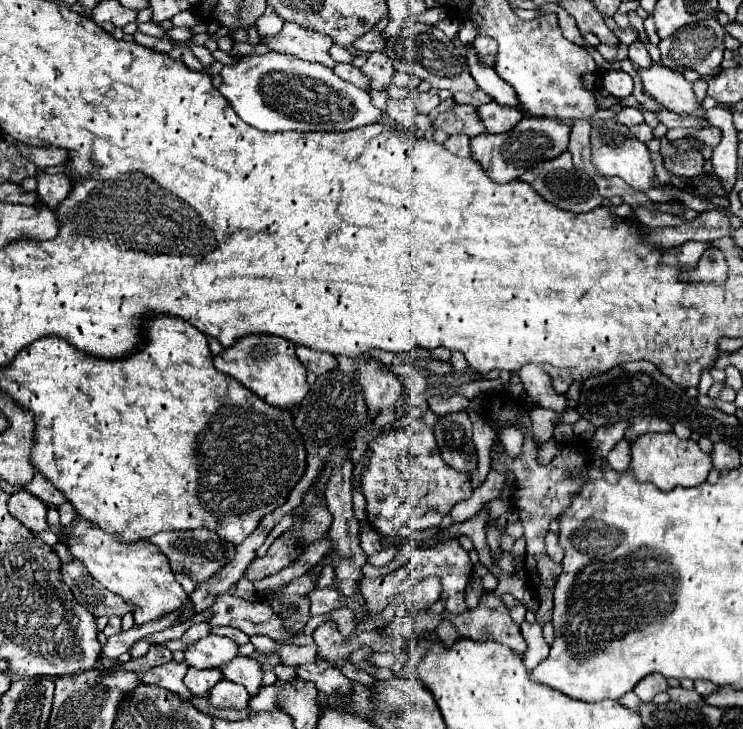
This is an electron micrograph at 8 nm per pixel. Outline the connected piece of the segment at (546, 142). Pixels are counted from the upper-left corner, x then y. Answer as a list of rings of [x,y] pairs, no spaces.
[[[525,116],[515,128],[503,134],[481,134],[471,138],[471,152],[473,158],[481,164],[481,168],[489,174],[493,182],[509,182],[519,178],[531,166],[557,158],[559,154],[567,152],[571,136],[571,124],[557,118],[539,118],[539,116]]]

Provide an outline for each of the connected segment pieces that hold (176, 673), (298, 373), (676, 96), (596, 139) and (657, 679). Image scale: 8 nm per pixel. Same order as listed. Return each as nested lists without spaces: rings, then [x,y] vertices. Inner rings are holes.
[[[169,662],[169,664],[163,664],[163,666],[157,666],[149,672],[143,672],[141,674],[141,680],[145,684],[155,684],[155,686],[161,686],[177,696],[181,696],[181,700],[185,702],[191,702],[193,696],[189,692],[189,688],[185,688],[183,684],[183,676],[185,676],[187,668],[183,668],[183,664],[177,664],[177,662]]]
[[[243,336],[213,358],[215,368],[239,380],[267,404],[293,412],[309,392],[307,370],[295,356],[295,344],[281,336]]]
[[[651,64],[647,70],[635,68],[641,76],[643,88],[661,102],[667,110],[675,114],[691,114],[697,118],[705,118],[707,110],[703,104],[695,98],[693,84],[689,84],[679,72],[673,72],[661,64]]]
[[[613,120],[595,122],[591,130],[591,152],[593,164],[603,176],[619,176],[637,192],[647,192],[649,188],[653,188],[655,168],[651,162],[651,152],[627,126],[621,126]]]
[[[649,674],[633,688],[633,692],[641,698],[641,702],[651,702],[655,694],[665,690],[667,690],[667,680],[661,674]]]

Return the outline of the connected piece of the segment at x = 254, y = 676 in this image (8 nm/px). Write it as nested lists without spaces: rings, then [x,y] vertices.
[[[237,656],[225,668],[221,668],[221,672],[225,674],[227,680],[243,684],[251,696],[257,694],[259,688],[263,686],[263,668],[255,658]]]

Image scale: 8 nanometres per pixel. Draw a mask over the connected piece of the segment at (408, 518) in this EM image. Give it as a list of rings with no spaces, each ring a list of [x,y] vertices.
[[[421,422],[421,430],[413,430],[411,426],[401,428],[401,430],[391,430],[391,432],[381,432],[375,440],[369,442],[367,446],[369,462],[365,466],[365,472],[361,476],[361,492],[367,500],[367,522],[383,536],[401,536],[407,538],[413,532],[427,530],[437,526],[443,516],[449,514],[449,510],[464,499],[471,497],[471,482],[469,476],[463,472],[457,472],[449,464],[441,460],[433,430]]]

